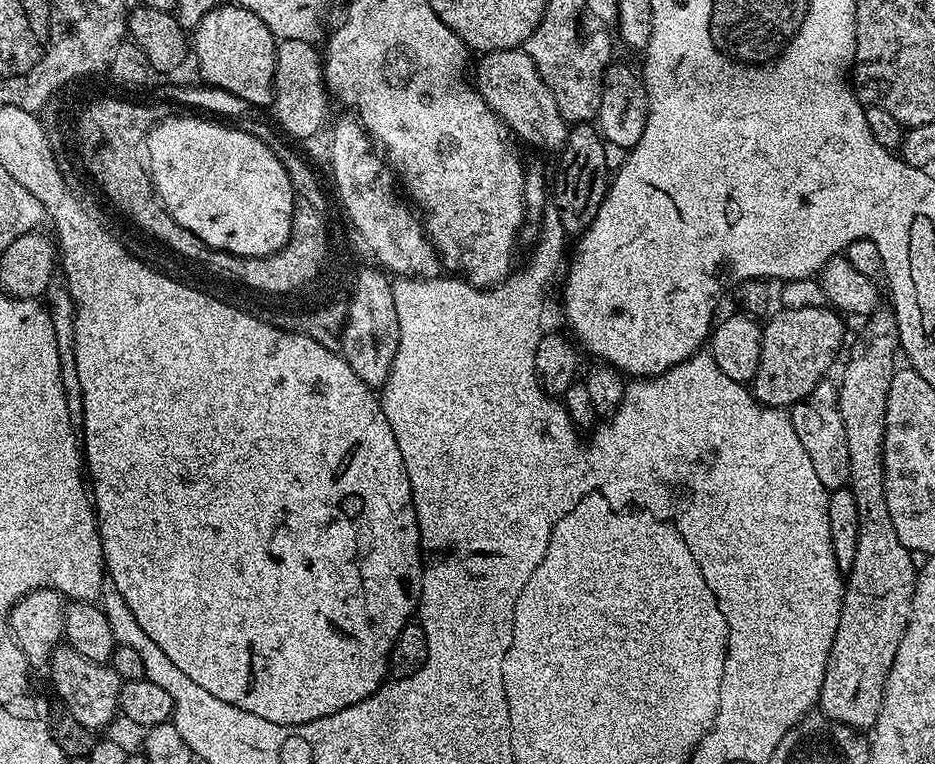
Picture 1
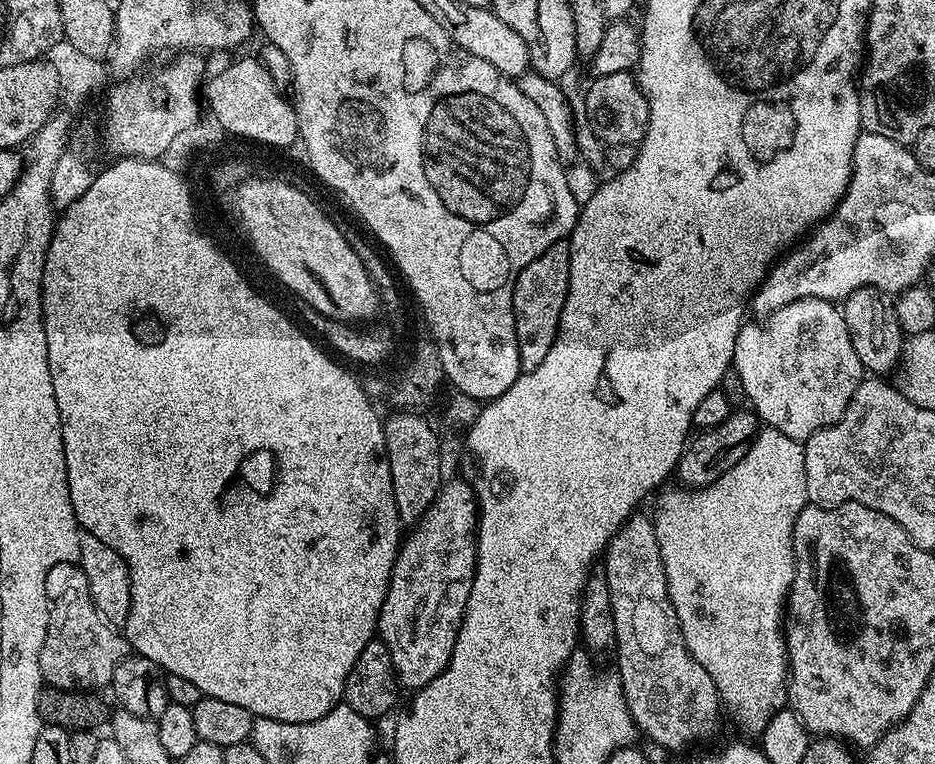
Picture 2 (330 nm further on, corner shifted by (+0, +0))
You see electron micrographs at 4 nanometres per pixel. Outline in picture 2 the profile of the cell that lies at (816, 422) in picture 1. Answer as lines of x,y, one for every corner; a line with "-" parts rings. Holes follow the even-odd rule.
795,300
790,302
790,306
782,306
782,310
767,317
765,324
768,324
765,328
759,328
758,325
751,324
751,322
740,325
740,333
734,342
734,358
732,359
734,376
736,372
737,378
740,379
741,390
748,395
748,400
752,403
749,404
751,409
758,413
759,419
767,427
786,434
786,438
794,438
801,442
806,441
818,430
839,422
842,414
846,414
846,406
850,406
850,398
854,398
854,390
858,390
860,383
866,379
866,369
862,366
858,354
854,354
854,342
850,342
850,334
846,330
843,311
831,300

